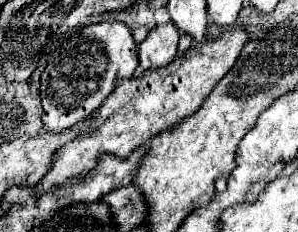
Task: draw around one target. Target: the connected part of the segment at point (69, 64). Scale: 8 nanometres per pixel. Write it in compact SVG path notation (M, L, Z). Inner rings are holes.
M97 22L57 44L41 74L41 104L43 124L51 132L63 132L69 126L85 120L113 92L117 80L133 78L137 62L137 44L131 30L123 22Z

